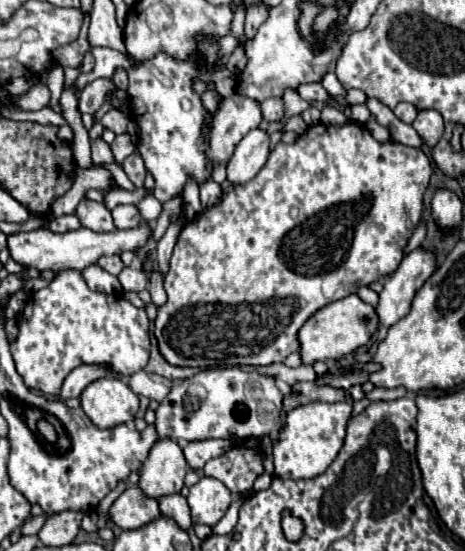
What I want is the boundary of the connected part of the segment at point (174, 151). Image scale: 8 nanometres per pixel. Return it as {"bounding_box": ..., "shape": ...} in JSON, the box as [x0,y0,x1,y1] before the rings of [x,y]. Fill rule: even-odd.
{"bounding_box":[88,47,210,203],"shape":[[[94,47],[92,55],[96,63],[88,79],[112,77],[114,69],[118,67],[128,71],[128,77],[130,77],[128,99],[132,103],[132,115],[140,125],[138,151],[144,159],[146,169],[150,169],[154,175],[154,181],[156,181],[154,197],[164,203],[172,195],[182,193],[188,175],[194,175],[194,179],[200,185],[208,181],[210,171],[206,169],[206,153],[204,153],[208,147],[208,137],[206,137],[206,143],[200,143],[200,129],[204,119],[208,119],[208,113],[204,111],[200,97],[192,91],[192,83],[198,73],[194,59],[174,61],[168,55],[160,53],[154,59],[144,61],[140,67],[134,67],[132,61],[126,59],[116,49]]]}

